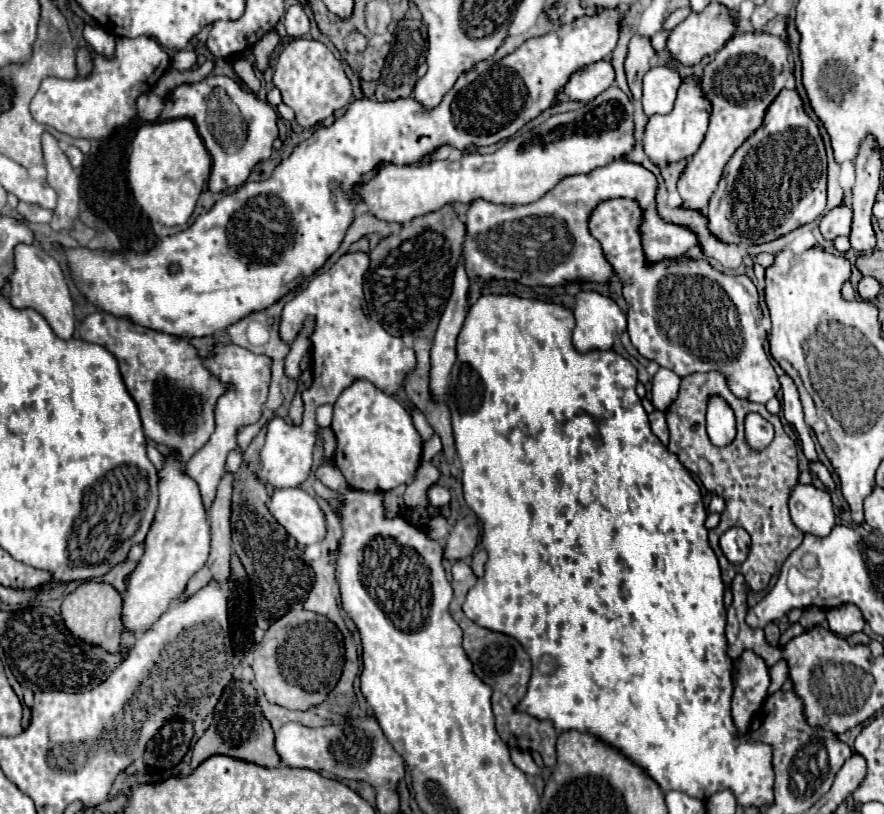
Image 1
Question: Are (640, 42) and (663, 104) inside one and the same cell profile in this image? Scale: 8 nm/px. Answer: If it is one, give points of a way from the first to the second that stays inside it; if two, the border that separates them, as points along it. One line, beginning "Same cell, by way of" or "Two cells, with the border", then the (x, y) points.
Two cells, with the border (641, 101), (641, 97), (643, 94), (643, 77), (646, 75), (646, 72), (650, 70), (652, 64)

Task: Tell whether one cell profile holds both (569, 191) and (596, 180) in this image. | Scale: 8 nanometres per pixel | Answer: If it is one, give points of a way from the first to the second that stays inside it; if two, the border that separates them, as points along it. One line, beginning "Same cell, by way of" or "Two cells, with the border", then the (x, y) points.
Same cell, by way of (583, 192)

